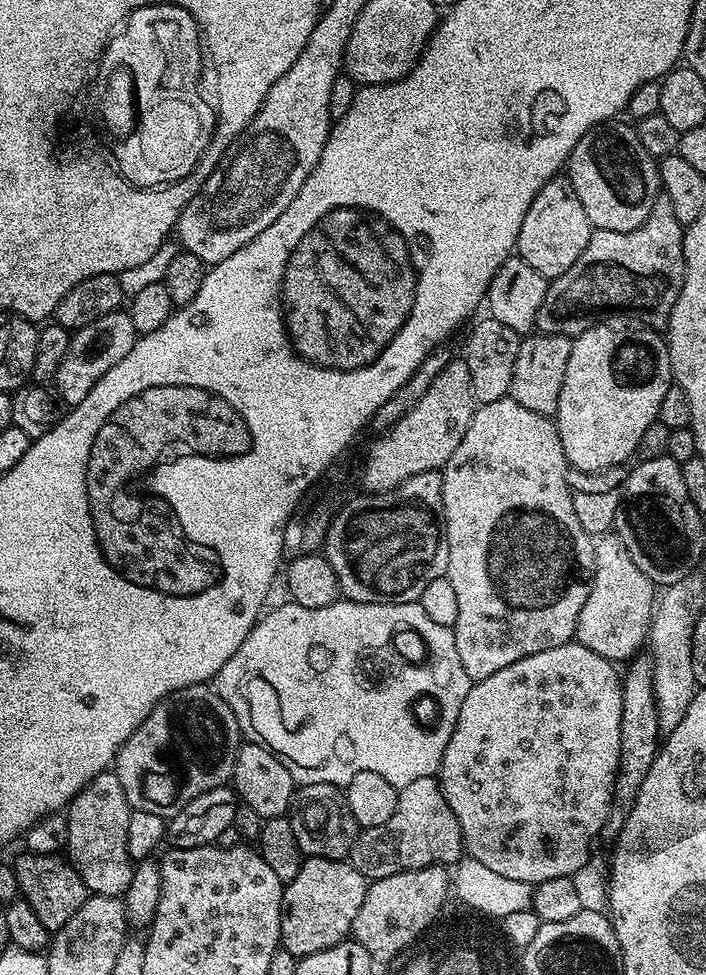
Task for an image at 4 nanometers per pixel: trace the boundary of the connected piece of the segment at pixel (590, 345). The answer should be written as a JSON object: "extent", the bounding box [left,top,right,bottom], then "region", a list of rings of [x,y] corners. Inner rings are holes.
{"extent":[555,322,673,472],"region":[[[597,322],[572,340],[570,362],[566,362],[566,378],[555,414],[556,429],[562,438],[562,450],[569,465],[583,472],[601,472],[633,459],[642,434],[658,420],[662,397],[673,383],[670,354],[663,335],[655,327],[611,328],[608,322]]]}

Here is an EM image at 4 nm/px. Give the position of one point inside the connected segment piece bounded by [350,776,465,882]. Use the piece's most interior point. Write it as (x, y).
(422, 831)

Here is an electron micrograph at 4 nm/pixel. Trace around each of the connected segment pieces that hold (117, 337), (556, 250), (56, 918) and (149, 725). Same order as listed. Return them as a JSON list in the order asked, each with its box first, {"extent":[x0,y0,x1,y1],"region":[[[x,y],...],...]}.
[{"extent":[54,310,138,406],"region":[[[117,310],[90,322],[90,326],[82,326],[71,333],[72,341],[66,350],[66,358],[62,358],[62,366],[58,366],[54,387],[60,391],[65,405],[71,406],[82,402],[90,390],[110,370],[110,366],[118,366],[126,354],[136,345],[138,334],[134,330],[134,322],[130,322],[127,311]]]},{"extent":[515,174,593,278],"region":[[[557,174],[538,190],[534,202],[530,202],[530,210],[526,210],[522,218],[522,230],[518,230],[515,251],[530,262],[538,274],[551,278],[566,274],[566,270],[578,262],[578,254],[586,250],[586,242],[590,242],[593,231],[586,210],[582,210],[582,202],[578,202],[578,194],[574,194],[574,186],[567,175]]]},{"extent":[14,850,90,934],"region":[[[27,850],[21,852],[21,856],[14,861],[19,895],[34,910],[39,922],[48,928],[49,933],[55,934],[85,904],[90,895],[89,890],[63,855],[32,853]]]},{"extent":[114,684,242,818],"region":[[[195,684],[172,692],[159,700],[150,714],[126,738],[114,761],[114,771],[128,799],[128,807],[137,812],[149,812],[171,818],[194,798],[215,788],[225,787],[232,779],[234,762],[242,743],[242,733],[234,710],[208,684]]]}]

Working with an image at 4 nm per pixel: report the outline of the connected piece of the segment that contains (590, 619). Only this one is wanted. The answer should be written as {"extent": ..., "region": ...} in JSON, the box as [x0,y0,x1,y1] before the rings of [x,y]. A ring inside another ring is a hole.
{"extent":[575,534,658,662],"region":[[[615,534],[599,537],[595,546],[596,569],[592,572],[586,606],[582,606],[582,614],[578,614],[575,639],[594,650],[594,654],[602,654],[602,658],[628,662],[643,649],[640,647],[645,647],[658,592],[652,580],[634,566],[634,558],[626,554],[626,546],[622,546]]]}

